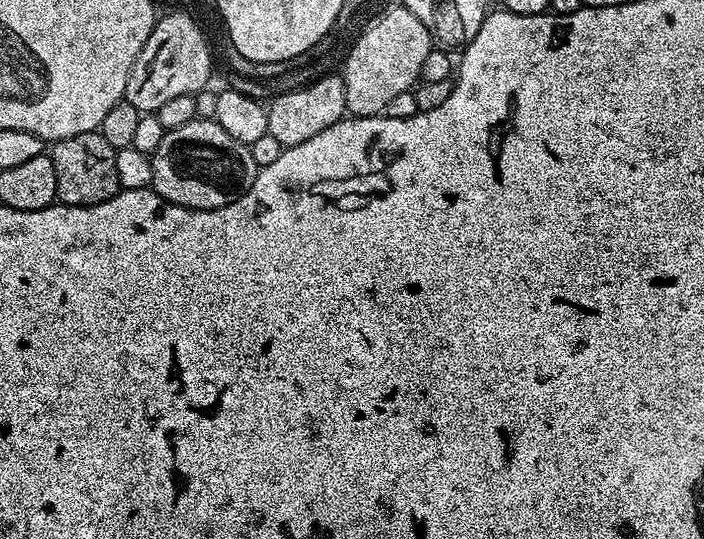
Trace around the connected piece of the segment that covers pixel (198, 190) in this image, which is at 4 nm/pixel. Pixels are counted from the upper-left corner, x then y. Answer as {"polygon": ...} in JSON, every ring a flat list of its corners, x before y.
{"polygon":[[195,119,186,122,186,126,169,128,165,131,162,143,152,157,152,183,153,192,160,195,163,200,177,204,183,208,194,210,214,210,234,202,245,192,250,190,258,171,254,158,250,158,248,145,230,138,222,126,215,120]]}

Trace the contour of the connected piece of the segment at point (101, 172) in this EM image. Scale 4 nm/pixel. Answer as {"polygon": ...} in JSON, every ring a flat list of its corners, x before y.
{"polygon":[[99,130,86,134,74,134,51,145,50,155,54,162,56,179,56,200,70,206,94,206,106,202,121,191,118,169,114,166,116,149,102,138]]}

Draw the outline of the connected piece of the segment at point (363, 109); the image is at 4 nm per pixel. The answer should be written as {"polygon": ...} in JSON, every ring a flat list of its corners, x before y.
{"polygon":[[410,10,391,12,384,21,367,31,351,58,342,61,346,109,353,117,378,116,397,94,415,89,420,80,422,62,430,54,434,41,428,28]]}

